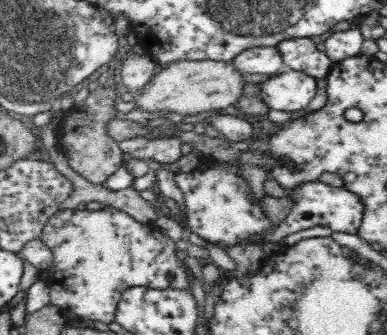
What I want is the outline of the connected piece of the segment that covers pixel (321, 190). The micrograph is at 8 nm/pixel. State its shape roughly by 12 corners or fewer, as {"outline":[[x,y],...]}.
{"outline":[[306,182],[266,242],[314,226],[357,234],[364,203],[346,188]]}

